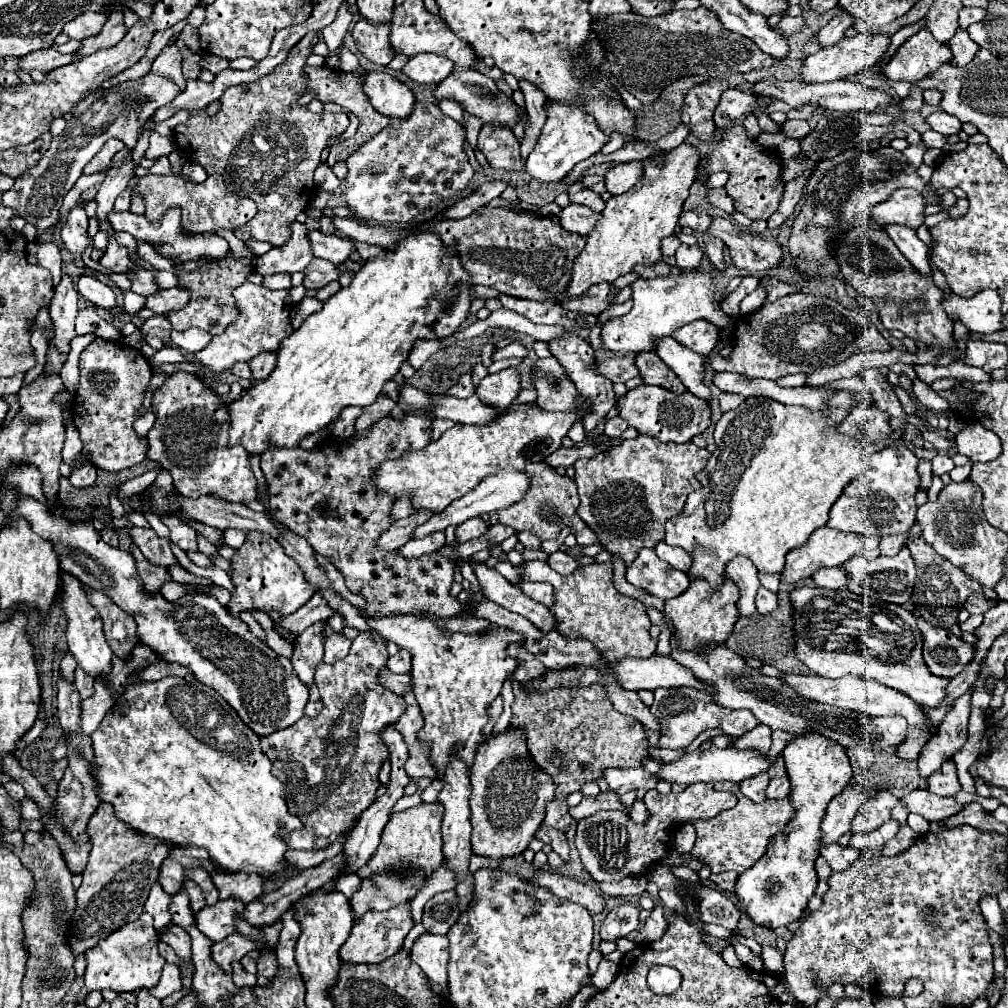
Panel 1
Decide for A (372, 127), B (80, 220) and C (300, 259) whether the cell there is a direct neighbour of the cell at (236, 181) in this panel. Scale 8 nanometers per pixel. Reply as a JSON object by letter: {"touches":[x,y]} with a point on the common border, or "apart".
{"A":{"touches":[306,76]},"B":"apart","C":{"touches":[288,239]}}

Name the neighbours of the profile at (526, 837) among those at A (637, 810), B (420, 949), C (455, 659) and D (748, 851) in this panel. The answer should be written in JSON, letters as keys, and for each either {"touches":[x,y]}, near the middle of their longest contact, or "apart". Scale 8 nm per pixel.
{"A":"apart","B":"apart","C":{"touches":[476,751]},"D":"apart"}

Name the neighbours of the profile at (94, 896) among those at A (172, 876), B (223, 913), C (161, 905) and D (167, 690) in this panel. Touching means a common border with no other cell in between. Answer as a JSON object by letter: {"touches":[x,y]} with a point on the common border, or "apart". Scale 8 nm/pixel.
{"A":{"touches":[158,872]},"B":"apart","C":{"touches":[148,895]},"D":{"touches":[126,823]}}

